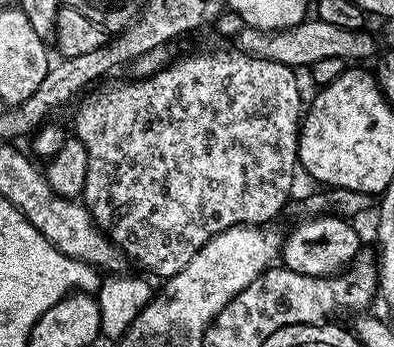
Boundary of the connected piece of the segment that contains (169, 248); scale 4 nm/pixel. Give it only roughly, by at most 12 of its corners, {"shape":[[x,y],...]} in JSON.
{"shape":[[236,47],[78,107],[83,204],[166,279],[280,215],[294,66]]}

